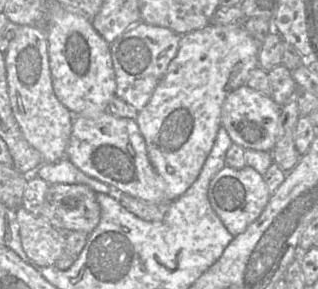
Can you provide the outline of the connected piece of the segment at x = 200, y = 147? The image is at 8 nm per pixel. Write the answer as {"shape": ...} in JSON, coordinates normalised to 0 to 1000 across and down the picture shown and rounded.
{"shape":[[[654,83],[569,125],[553,194],[538,208],[475,343],[434,388],[428,412],[462,502],[469,554],[519,633],[519,675],[531,699],[579,675],[623,616],[698,436],[698,363],[730,315],[774,294],[786,246],[814,232],[814,173],[818,156],[767,90],[739,83]]]}

